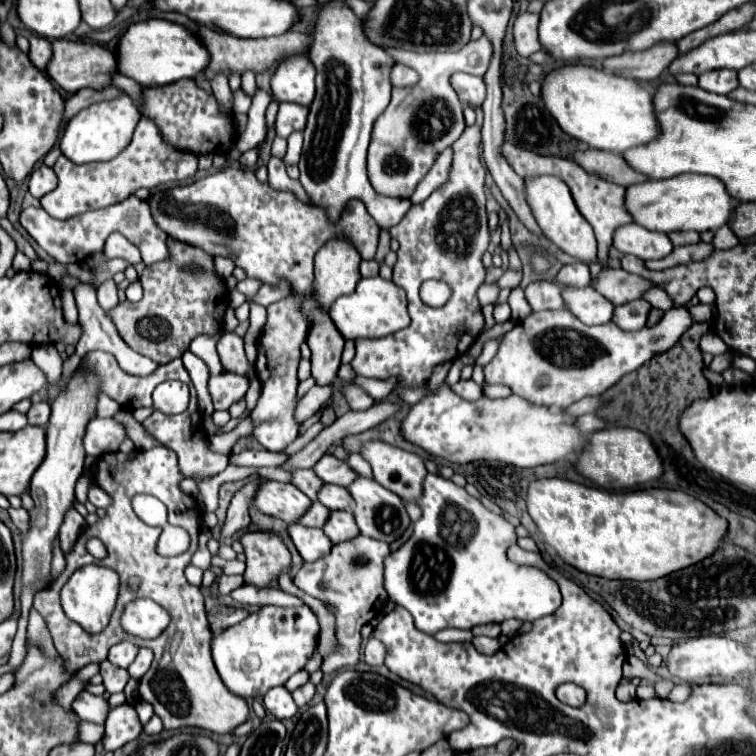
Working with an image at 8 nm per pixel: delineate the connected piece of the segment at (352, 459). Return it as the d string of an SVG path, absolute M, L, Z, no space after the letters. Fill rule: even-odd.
M353 453L353 455L350 455L348 463L350 467L358 473L359 476L362 477L371 477L372 476L372 470L370 467L370 464L363 459L361 455L358 455L359 453Z

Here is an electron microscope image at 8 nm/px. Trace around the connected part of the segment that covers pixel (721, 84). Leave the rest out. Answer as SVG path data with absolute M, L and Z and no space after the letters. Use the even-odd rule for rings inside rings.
M730 69L708 71L698 77L698 87L710 93L716 93L716 95L728 95L730 91L738 87L738 73Z

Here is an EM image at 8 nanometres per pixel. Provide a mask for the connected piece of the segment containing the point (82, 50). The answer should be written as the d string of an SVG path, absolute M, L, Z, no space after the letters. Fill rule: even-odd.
M66 39L52 41L52 49L54 49L54 55L52 55L52 61L48 63L46 73L64 91L76 93L78 89L84 89L84 87L104 91L106 87L112 85L112 75L118 71L118 59L114 51L108 51L102 45L92 41L66 41Z

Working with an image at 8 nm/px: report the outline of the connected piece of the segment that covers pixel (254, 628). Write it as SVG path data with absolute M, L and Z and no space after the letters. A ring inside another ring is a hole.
M308 605L302 607L260 607L242 623L224 629L212 637L210 651L224 685L248 699L264 695L268 689L282 685L290 675L300 671L310 659L318 635L318 619Z

